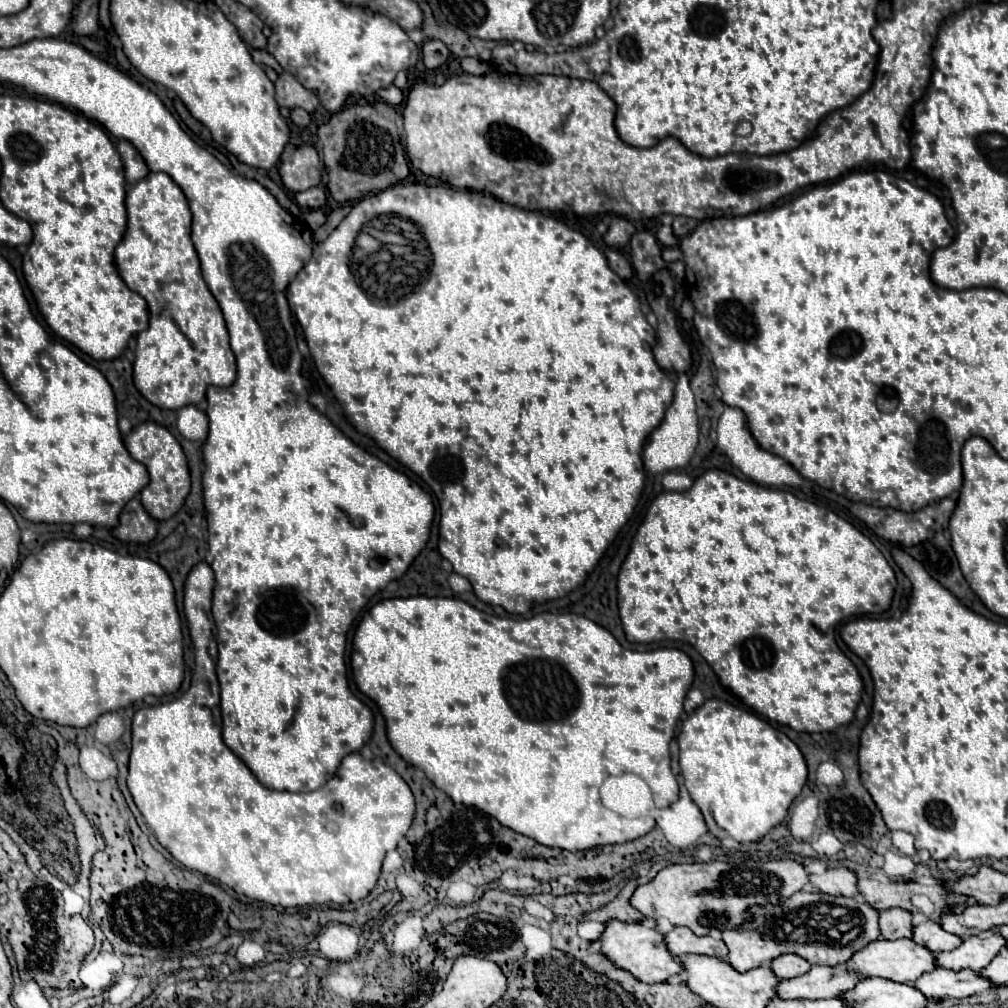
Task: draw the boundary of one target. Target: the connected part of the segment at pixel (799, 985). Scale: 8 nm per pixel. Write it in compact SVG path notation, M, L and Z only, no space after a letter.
M846 964L838 966L812 966L804 976L796 976L790 980L782 980L776 988L778 998L834 998L842 992L848 992L862 980L862 976L854 976Z

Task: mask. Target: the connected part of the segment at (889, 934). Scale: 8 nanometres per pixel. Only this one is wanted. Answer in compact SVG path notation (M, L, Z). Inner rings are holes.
M888 908L880 912L880 930L882 938L896 940L896 938L910 938L914 930L912 914L904 908Z

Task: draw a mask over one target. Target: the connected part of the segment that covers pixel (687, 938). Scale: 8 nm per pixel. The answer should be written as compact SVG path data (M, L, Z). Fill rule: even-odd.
M676 926L672 932L666 934L668 948L674 956L682 954L706 954L706 956L718 956L726 958L726 944L722 944L720 938L712 936L696 936L686 926Z

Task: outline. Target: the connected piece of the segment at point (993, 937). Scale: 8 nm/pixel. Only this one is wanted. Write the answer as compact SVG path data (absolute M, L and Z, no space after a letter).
M996 932L970 936L956 950L936 954L936 964L940 968L952 968L952 970L960 968L980 970L992 962L992 958L1004 948L1004 944L1006 940L1002 940L1002 936L998 936Z

